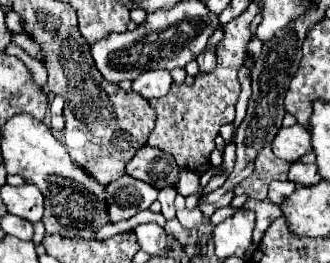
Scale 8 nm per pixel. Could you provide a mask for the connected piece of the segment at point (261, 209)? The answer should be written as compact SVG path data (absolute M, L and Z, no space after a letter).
M248 200L241 208L251 210L256 214L256 230L254 230L254 244L258 244L262 240L262 234L266 232L266 228L270 226L272 220L280 218L280 206L274 206L266 200L258 202L258 200Z

